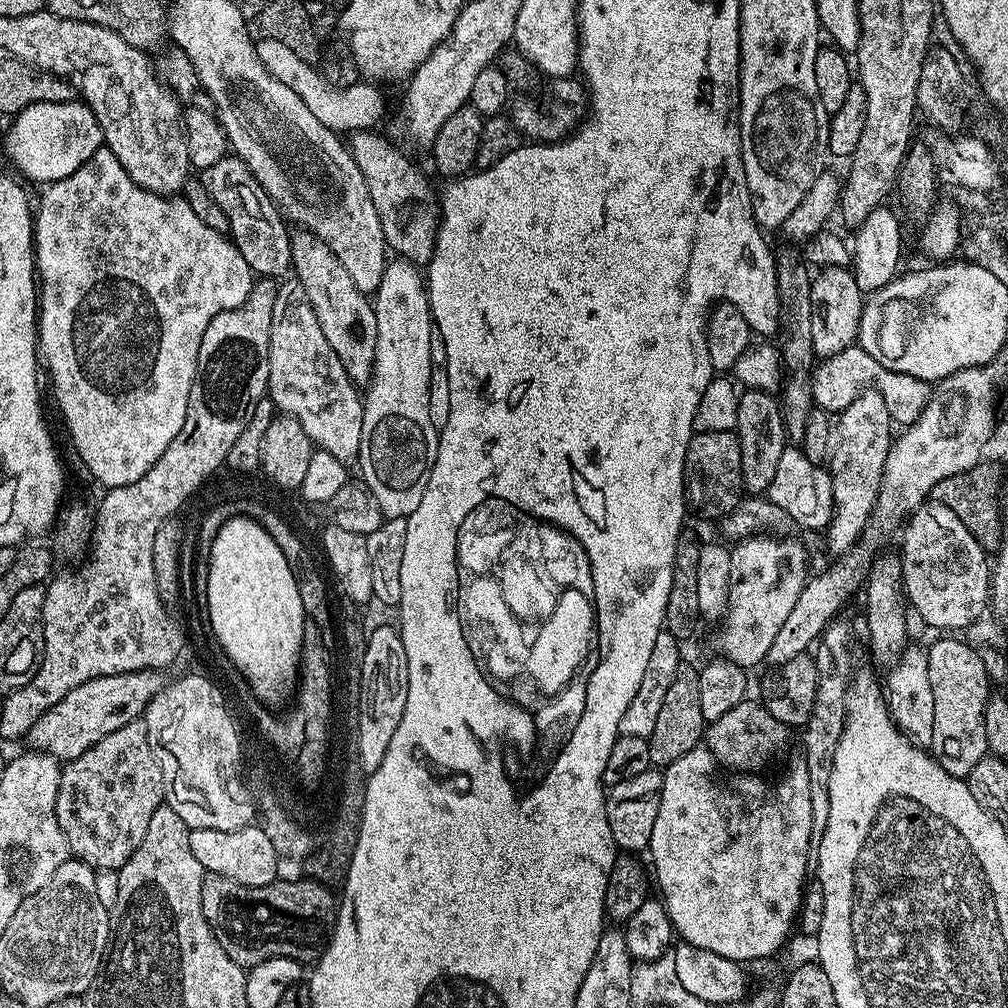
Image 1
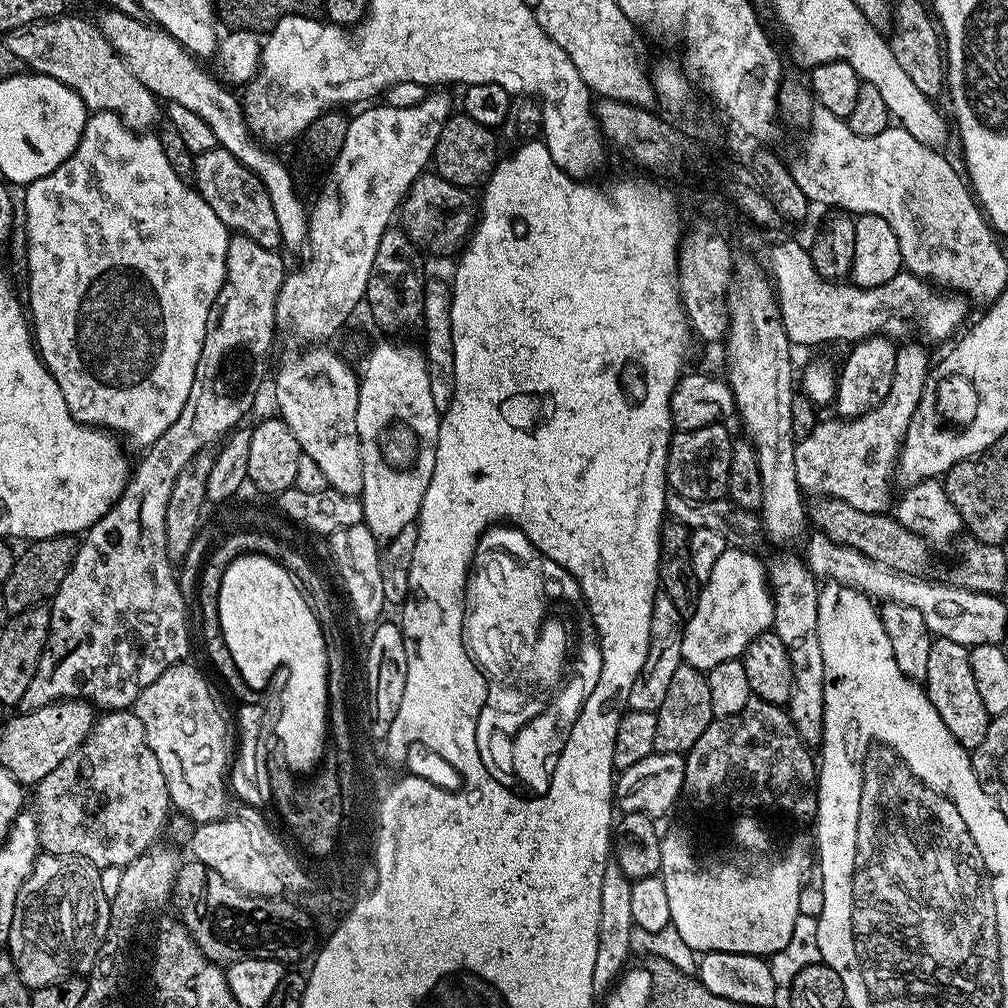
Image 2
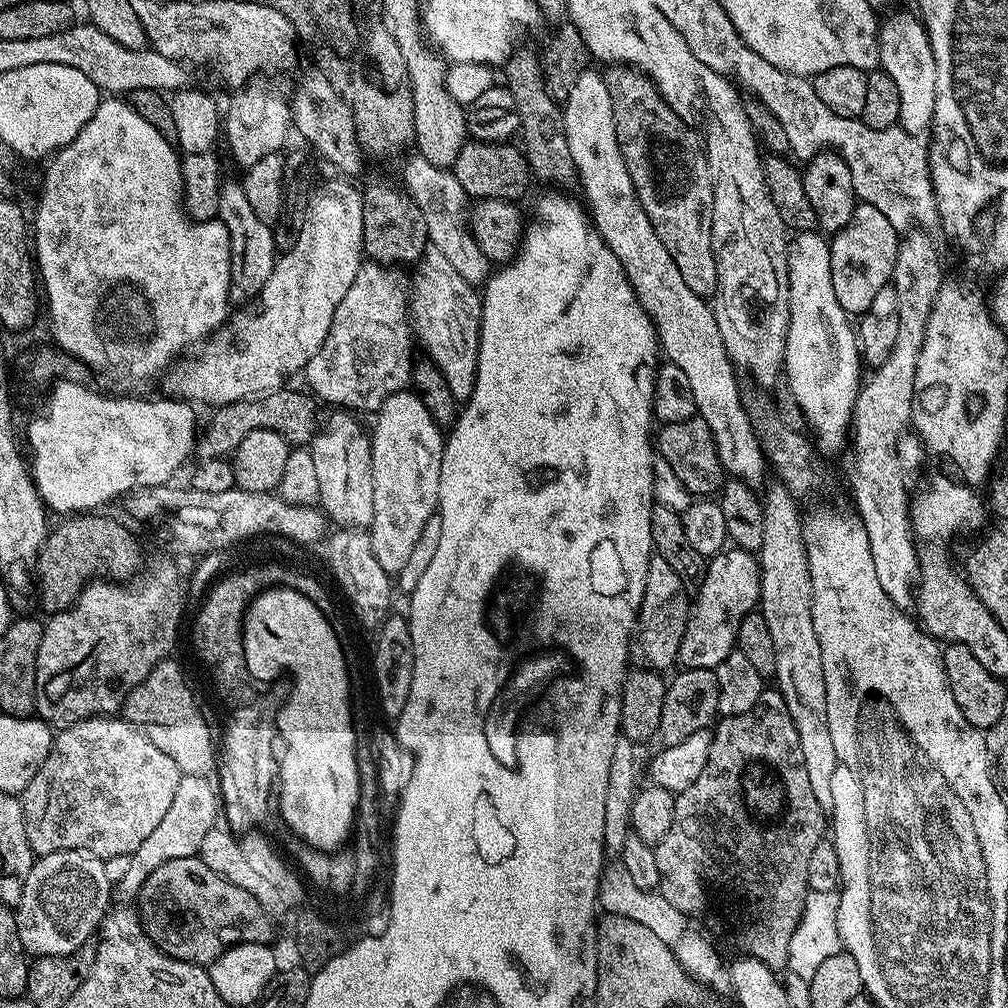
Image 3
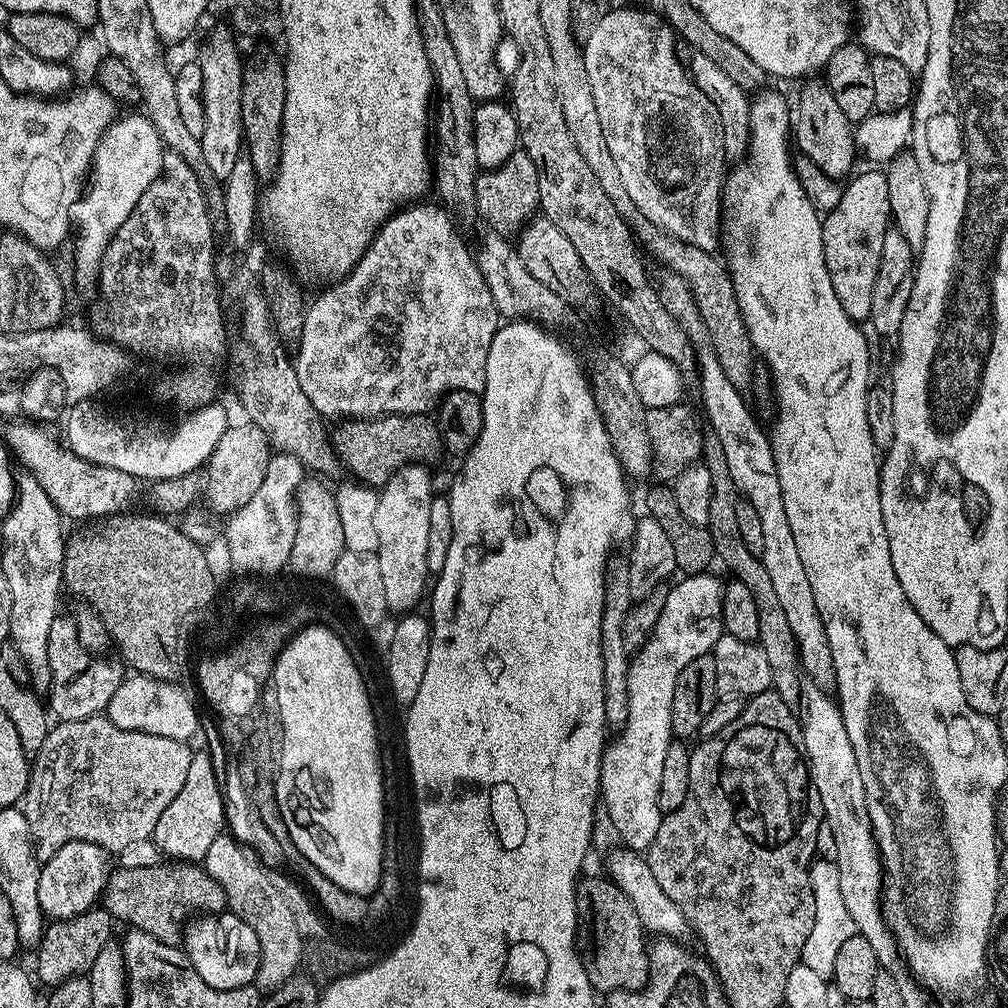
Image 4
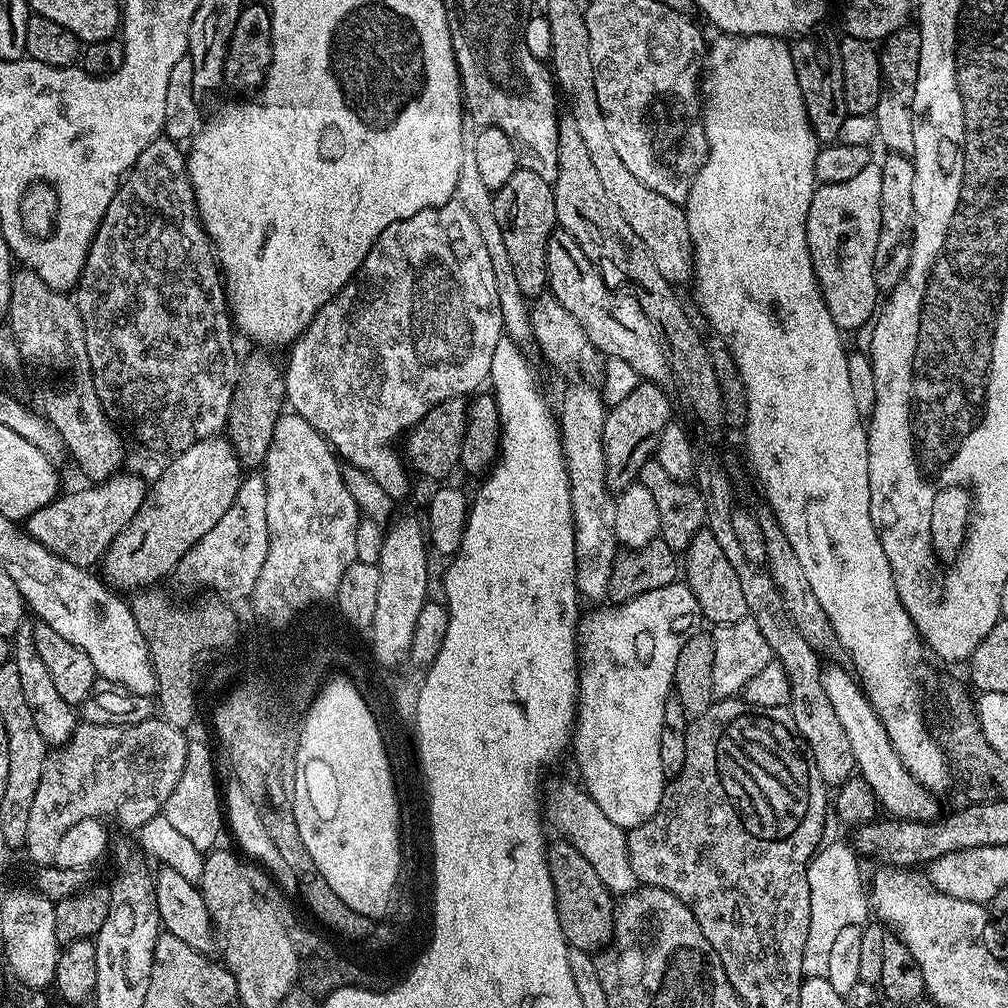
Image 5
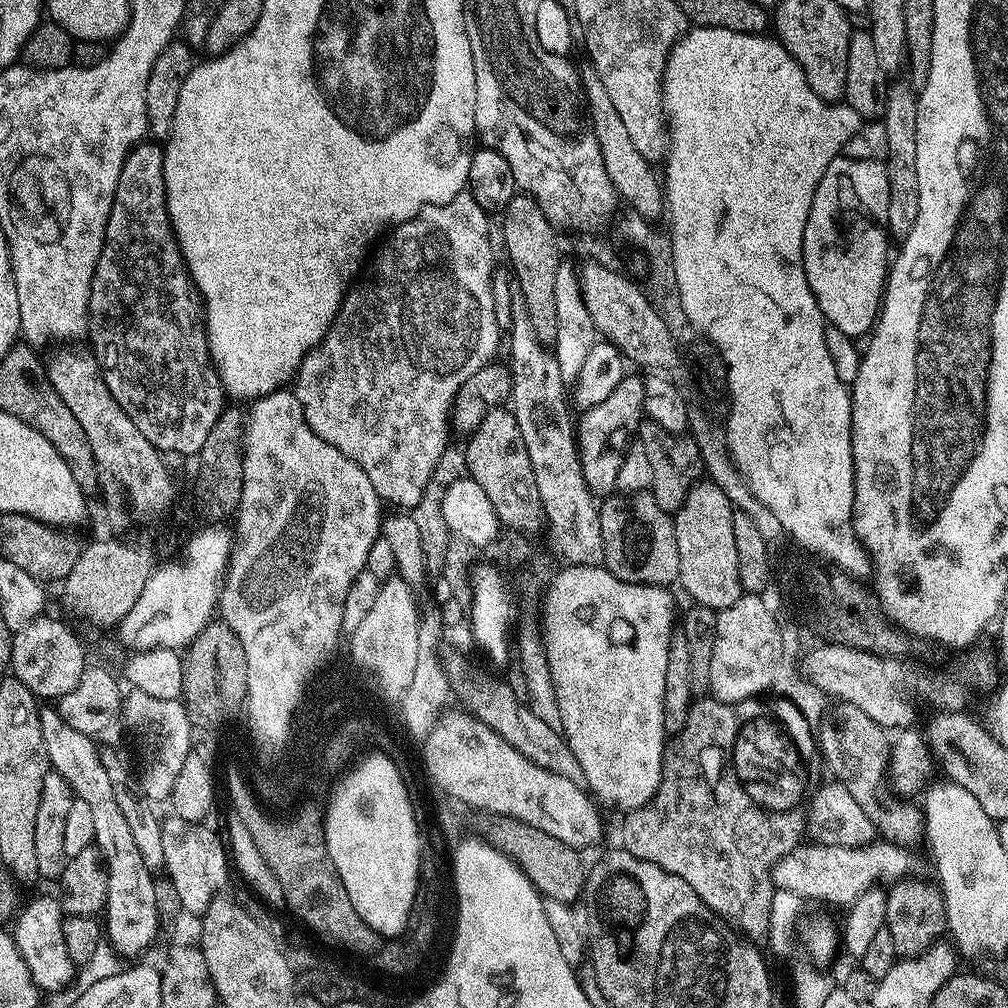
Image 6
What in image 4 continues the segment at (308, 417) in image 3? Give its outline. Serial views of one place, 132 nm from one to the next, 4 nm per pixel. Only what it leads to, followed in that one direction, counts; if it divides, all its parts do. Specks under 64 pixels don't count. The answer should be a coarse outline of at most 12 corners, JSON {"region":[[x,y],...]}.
{"region":[[428,414],[344,418],[330,447],[357,481],[383,486],[444,452]]}

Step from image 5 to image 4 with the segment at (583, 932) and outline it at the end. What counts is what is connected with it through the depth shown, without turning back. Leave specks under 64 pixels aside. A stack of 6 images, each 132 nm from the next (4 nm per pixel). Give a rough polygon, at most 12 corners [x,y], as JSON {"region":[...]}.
{"region":[[612,879],[576,885],[597,993],[639,992],[650,940]]}

